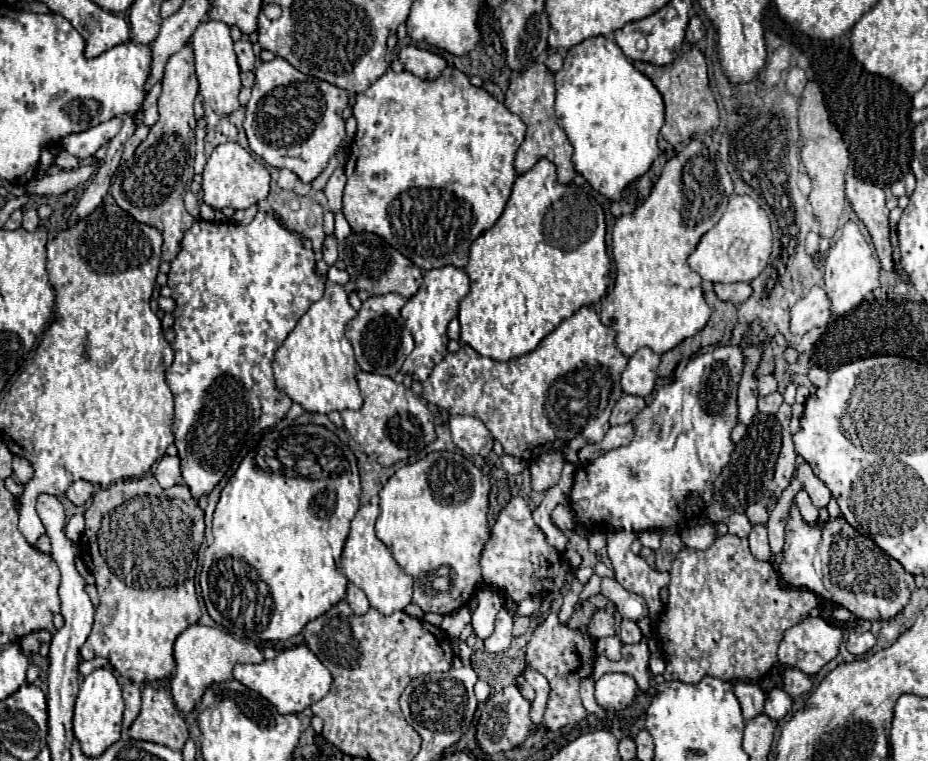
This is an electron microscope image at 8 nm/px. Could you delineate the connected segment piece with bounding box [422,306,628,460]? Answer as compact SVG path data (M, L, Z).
M582 306L576 314L566 318L552 334L548 334L540 346L520 358L508 362L498 362L492 358L480 356L470 346L462 344L458 352L450 352L436 368L430 378L422 384L422 398L434 404L440 412L452 416L464 414L478 418L492 432L494 440L504 446L504 452L514 458L534 460L538 454L558 452L574 436L586 436L590 444L600 442L610 428L608 418L612 404L620 396L620 374L626 368L626 356L618 352L614 344L616 332L600 322L600 316L590 308Z

